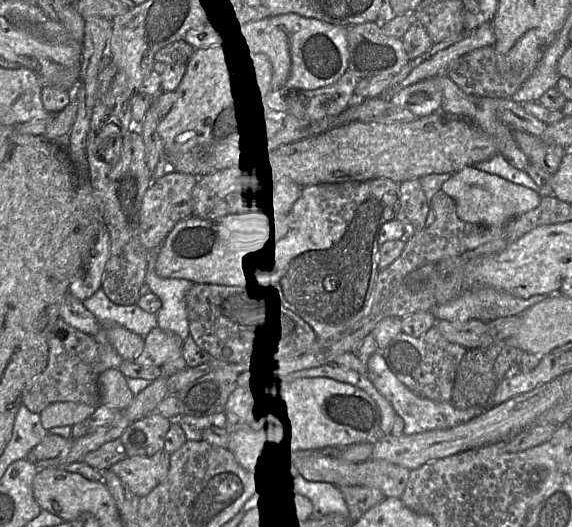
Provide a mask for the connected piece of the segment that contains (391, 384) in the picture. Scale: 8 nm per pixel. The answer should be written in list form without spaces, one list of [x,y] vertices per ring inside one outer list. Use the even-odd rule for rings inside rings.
[[[379,352],[370,356],[367,367],[368,377],[371,382],[378,392],[390,402],[396,414],[403,419],[403,435],[408,436],[431,430],[449,429],[472,420],[485,410],[476,407],[458,409],[451,402],[436,402],[416,395],[390,371],[385,359]]]

